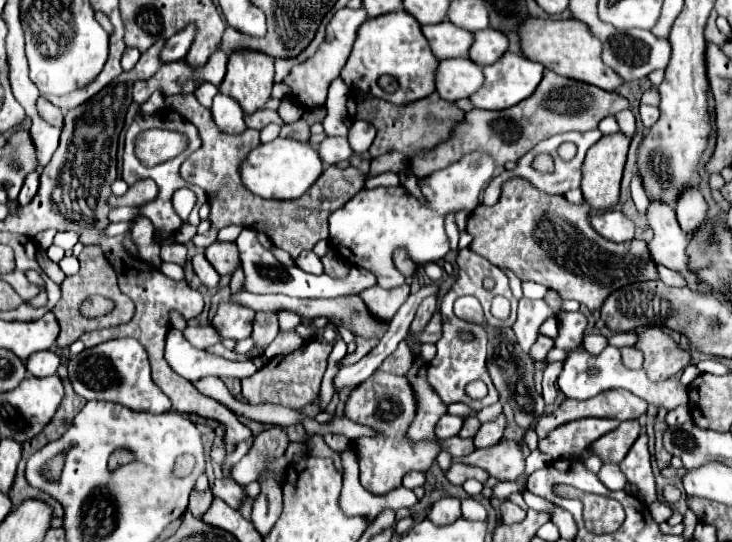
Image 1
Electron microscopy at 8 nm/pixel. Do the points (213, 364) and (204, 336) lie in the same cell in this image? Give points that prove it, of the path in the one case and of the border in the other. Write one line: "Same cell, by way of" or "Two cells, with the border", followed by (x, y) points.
Two cells, with the border (183, 332), (183, 337), (185, 337), (185, 339), (187, 339), (187, 341), (189, 341), (189, 343), (193, 345), (193, 347), (205, 350)

